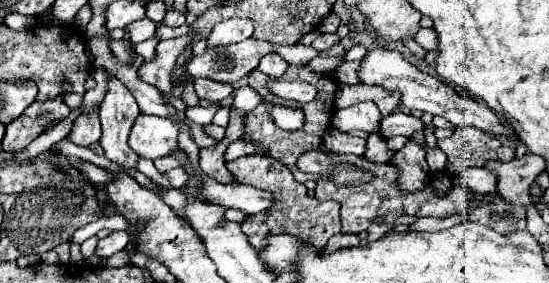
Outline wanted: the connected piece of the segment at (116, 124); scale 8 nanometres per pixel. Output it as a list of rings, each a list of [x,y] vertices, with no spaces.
[[[110,75],[108,93],[100,105],[100,121],[102,121],[102,137],[100,145],[104,155],[122,165],[124,169],[136,169],[138,155],[128,147],[130,129],[140,115],[136,99],[118,79]]]

